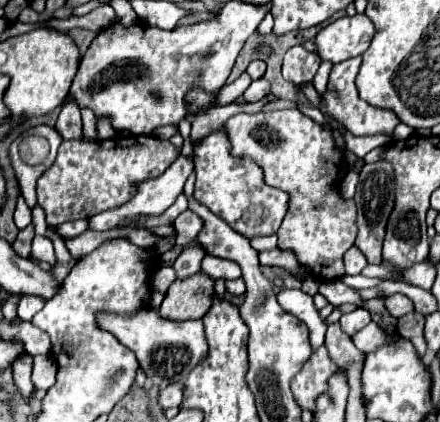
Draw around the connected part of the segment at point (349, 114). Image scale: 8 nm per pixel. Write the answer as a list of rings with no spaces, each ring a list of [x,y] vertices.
[[[358,56],[354,60],[346,60],[342,64],[334,64],[334,68],[330,72],[328,88],[320,96],[320,110],[324,114],[332,116],[342,126],[346,126],[352,134],[388,134],[398,124],[398,118],[394,118],[392,112],[370,108],[370,104],[366,104],[364,100],[360,100],[358,90],[354,86],[354,80],[356,80],[356,74],[358,74],[361,63],[362,56]]]

